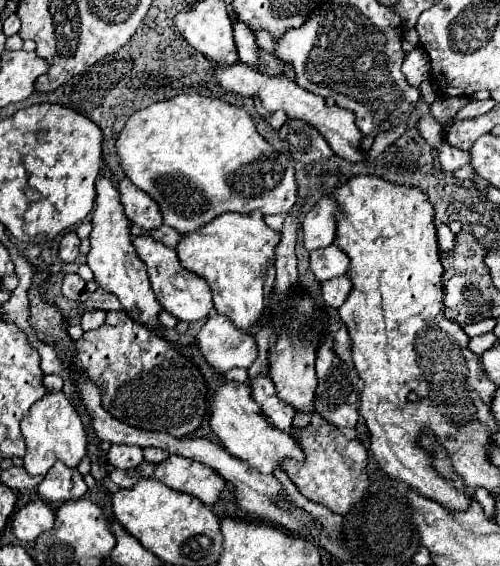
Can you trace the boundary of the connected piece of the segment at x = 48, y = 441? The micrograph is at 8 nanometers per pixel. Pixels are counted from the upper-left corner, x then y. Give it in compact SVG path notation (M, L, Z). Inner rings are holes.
M48 393L44 399L36 401L20 425L22 425L22 435L26 439L24 469L30 475L48 473L54 461L62 461L64 465L74 469L86 455L88 439L86 439L84 425L64 393Z

